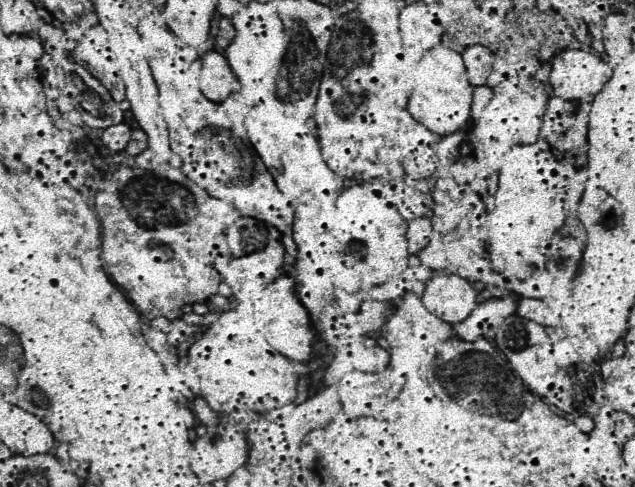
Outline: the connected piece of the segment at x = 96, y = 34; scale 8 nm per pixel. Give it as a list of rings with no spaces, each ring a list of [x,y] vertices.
[[[96,25],[96,27],[88,27],[88,29],[82,29],[82,33],[84,33],[86,39],[90,39],[90,41],[96,43],[96,45],[106,45],[106,43],[108,43],[108,35],[104,33],[104,29],[102,29],[100,25]]]

